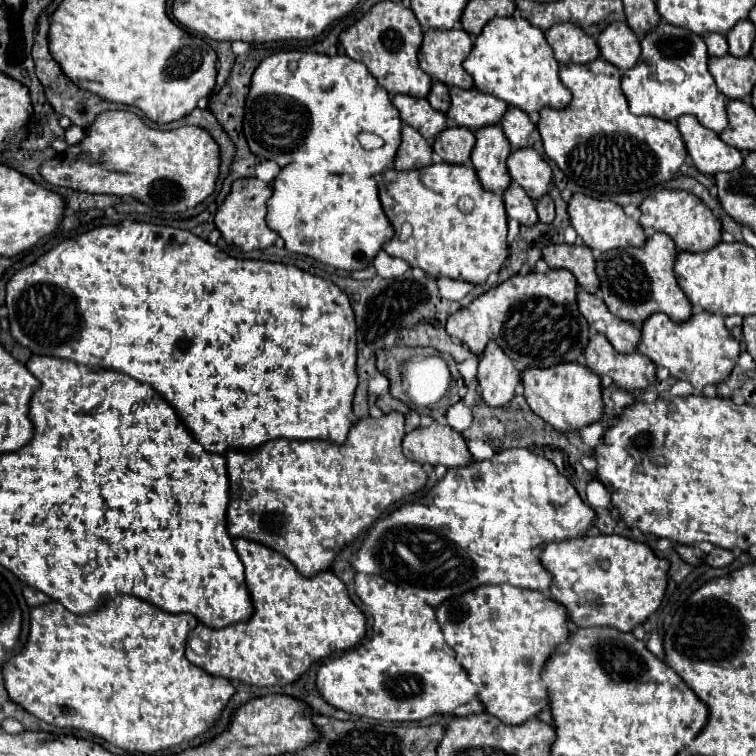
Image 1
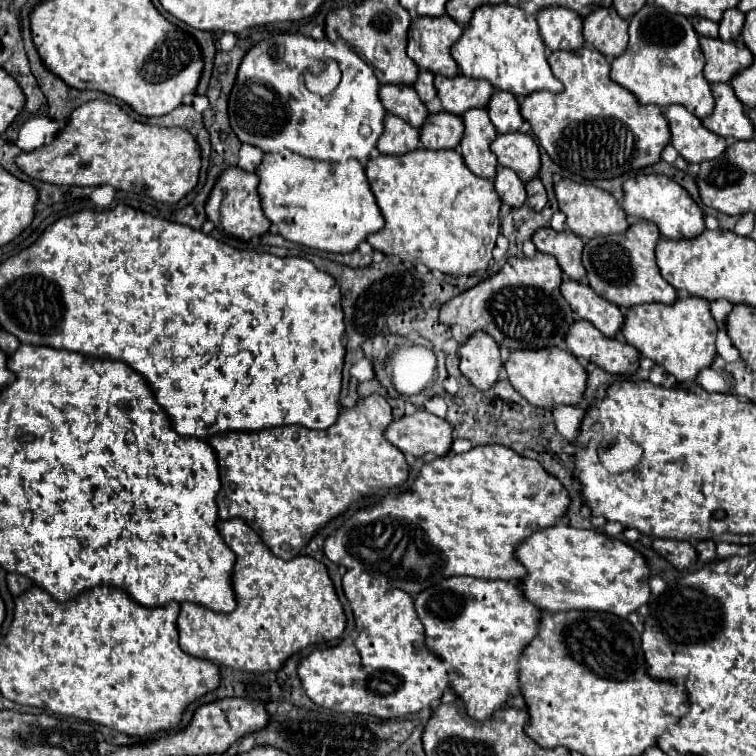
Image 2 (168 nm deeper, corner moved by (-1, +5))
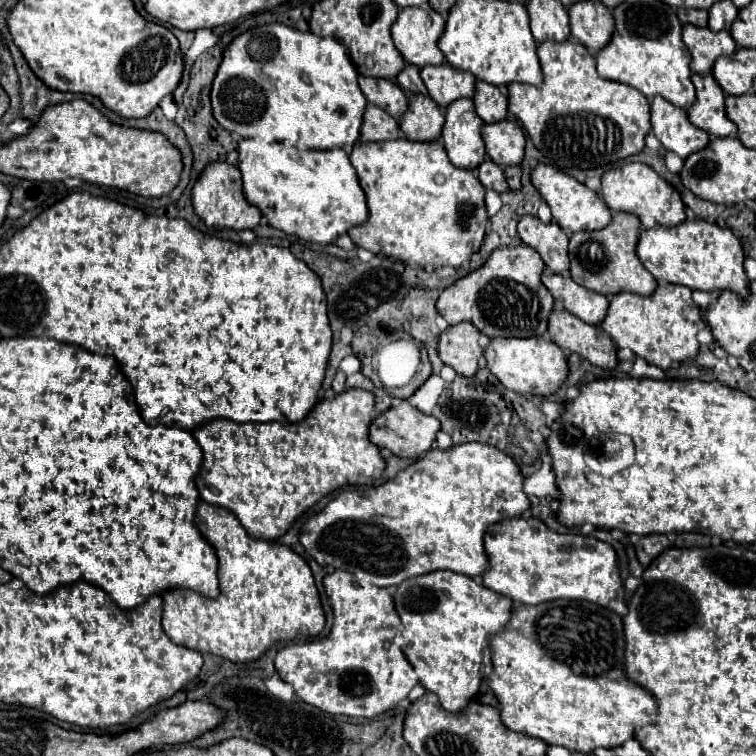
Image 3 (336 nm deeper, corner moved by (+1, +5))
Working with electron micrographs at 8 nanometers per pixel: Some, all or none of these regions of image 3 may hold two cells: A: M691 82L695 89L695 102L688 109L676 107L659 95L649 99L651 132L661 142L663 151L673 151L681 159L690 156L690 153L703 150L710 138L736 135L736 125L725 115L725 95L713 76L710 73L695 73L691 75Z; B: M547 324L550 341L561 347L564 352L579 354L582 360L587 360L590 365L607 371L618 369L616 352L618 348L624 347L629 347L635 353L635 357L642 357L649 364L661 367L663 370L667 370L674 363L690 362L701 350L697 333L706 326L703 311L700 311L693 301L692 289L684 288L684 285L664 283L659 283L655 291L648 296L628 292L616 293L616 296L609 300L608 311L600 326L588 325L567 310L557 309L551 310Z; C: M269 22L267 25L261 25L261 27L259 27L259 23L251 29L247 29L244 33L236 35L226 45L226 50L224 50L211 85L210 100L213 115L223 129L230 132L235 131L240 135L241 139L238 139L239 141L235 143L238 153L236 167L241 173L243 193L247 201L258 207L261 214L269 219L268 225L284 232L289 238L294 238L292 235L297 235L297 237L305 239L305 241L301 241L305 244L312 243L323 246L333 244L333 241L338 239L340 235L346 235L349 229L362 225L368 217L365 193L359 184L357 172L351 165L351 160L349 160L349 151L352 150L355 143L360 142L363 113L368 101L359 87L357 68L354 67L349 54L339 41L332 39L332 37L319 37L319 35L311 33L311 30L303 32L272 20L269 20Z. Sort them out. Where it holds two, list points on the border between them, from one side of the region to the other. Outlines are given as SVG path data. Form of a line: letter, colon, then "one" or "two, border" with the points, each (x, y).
A: two, border (686, 109), (685, 112), (688, 119), (710, 137)
B: two, border (600, 325), (610, 337), (617, 348)
C: two, border (241, 138), (264, 136), (299, 148), (338, 147), (348, 151)

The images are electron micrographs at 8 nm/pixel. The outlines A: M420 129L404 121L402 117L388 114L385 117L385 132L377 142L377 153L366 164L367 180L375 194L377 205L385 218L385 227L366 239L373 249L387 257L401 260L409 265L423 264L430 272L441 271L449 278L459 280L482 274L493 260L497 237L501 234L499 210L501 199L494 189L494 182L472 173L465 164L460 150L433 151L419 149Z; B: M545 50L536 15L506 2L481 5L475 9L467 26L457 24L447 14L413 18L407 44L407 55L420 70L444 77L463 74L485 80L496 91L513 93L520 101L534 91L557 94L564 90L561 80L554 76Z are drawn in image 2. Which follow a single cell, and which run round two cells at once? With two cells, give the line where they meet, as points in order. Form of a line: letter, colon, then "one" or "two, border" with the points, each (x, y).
A: two, border (418, 148), (397, 155), (377, 153)
B: two, border (464, 26), (460, 38), (450, 48), (450, 55), (460, 73)

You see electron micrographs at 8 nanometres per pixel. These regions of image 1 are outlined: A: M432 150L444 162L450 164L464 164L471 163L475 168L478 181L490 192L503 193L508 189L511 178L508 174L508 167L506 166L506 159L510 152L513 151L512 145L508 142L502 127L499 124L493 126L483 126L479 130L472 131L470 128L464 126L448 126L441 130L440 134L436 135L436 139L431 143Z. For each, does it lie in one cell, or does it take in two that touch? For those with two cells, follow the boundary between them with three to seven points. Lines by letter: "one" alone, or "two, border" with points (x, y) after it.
A: two, border (474, 131), (475, 141), (468, 158), (470, 161)

